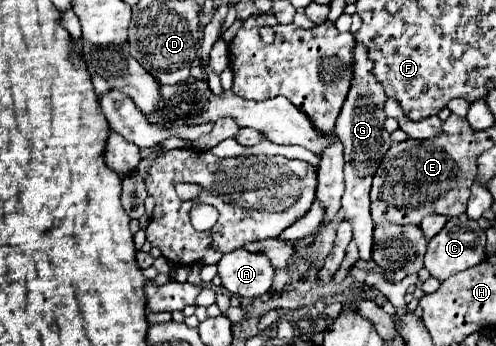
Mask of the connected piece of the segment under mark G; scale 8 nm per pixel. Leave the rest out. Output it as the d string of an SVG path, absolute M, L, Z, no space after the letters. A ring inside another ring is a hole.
M360 42L354 44L354 78L350 84L350 92L346 96L346 102L338 114L336 130L338 138L344 142L344 176L346 176L346 192L342 196L342 212L344 218L354 226L354 242L358 246L362 260L372 260L372 218L370 218L370 184L374 178L374 172L378 170L386 150L390 148L390 134L384 130L384 102L388 100L386 92L382 90L382 84L374 78L374 62L370 62L366 46Z

